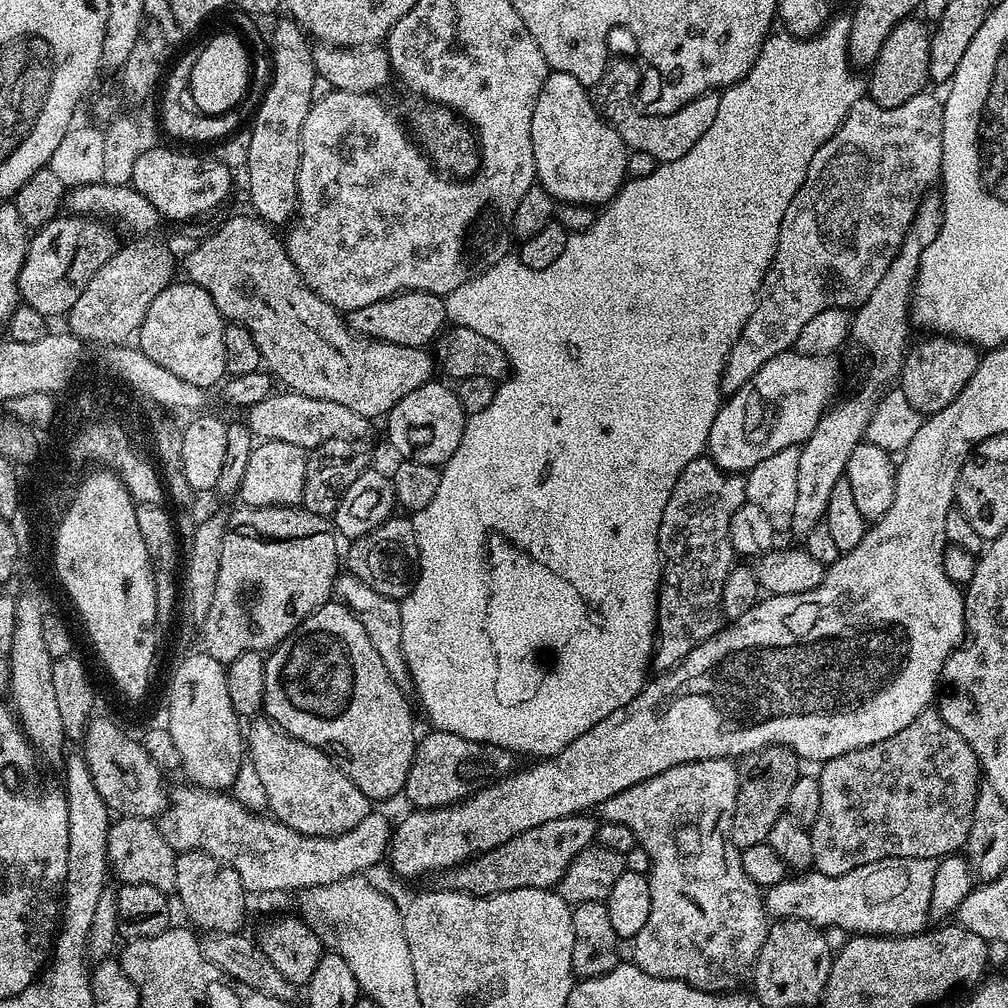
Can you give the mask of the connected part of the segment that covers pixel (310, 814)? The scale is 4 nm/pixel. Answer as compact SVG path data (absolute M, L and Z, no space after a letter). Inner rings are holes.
M256 718L251 721L252 729L246 732L246 756L258 770L258 782L266 794L266 808L275 819L281 820L295 832L307 836L337 836L346 830L356 828L362 818L370 811L370 801L352 779L344 773L343 768L333 757L321 748L310 746L293 736L287 736L277 724L267 718Z

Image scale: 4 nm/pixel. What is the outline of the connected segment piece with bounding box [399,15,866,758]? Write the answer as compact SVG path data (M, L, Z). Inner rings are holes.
M833 15L828 23L814 36L801 38L783 30L773 31L765 40L763 46L760 47L760 56L754 62L752 69L738 83L732 84L720 92L718 115L714 117L710 130L706 130L706 134L702 134L702 138L698 138L698 142L694 142L694 146L690 146L690 150L686 150L686 154L682 154L682 158L657 163L654 172L647 175L646 178L625 179L623 186L616 191L615 196L597 211L596 221L590 226L590 230L582 230L569 235L566 250L562 250L562 255L558 257L558 262L554 262L554 266L546 266L546 270L530 270L526 266L522 266L519 258L505 258L499 260L494 266L487 268L479 276L468 280L462 286L458 286L458 290L448 293L444 300L447 319L457 328L478 330L478 334L486 334L486 338L490 338L490 342L498 342L498 346L502 346L502 350L508 355L510 371L503 383L495 389L493 401L481 413L467 417L462 442L458 442L458 450L454 450L454 454L448 459L447 464L443 465L438 482L438 494L434 494L434 499L430 501L430 506L426 506L426 510L415 513L411 517L414 526L414 538L418 542L420 562L418 575L412 589L409 590L403 600L399 601L400 617L402 618L402 654L404 655L404 665L408 667L411 687L416 687L416 696L420 699L420 704L424 707L429 722L432 723L429 725L433 729L458 734L467 740L477 740L480 744L493 744L499 748L507 748L513 754L525 752L526 755L532 756L528 758L547 758L557 756L563 748L570 746L570 742L574 742L574 738L578 738L578 734L586 734L586 730L590 730L590 726L602 722L602 718L606 718L606 714L614 714L622 706L629 704L644 688L650 676L652 654L656 647L656 601L660 591L658 526L662 522L662 510L666 510L666 502L674 490L674 482L678 482L684 468L690 466L690 462L701 459L705 455L710 426L714 426L714 418L722 403L720 379L724 373L724 363L734 346L734 342L746 326L750 314L754 314L754 306L760 296L760 286L764 283L764 273L767 272L776 253L782 218L786 218L786 206L790 206L794 194L798 194L814 154L818 154L818 150L834 135L838 126L842 126L846 114L850 114L850 106L854 106L854 102L865 99L865 77L863 75L860 77L856 73L859 71L848 58L848 39L850 38L851 25L851 19L847 15Z

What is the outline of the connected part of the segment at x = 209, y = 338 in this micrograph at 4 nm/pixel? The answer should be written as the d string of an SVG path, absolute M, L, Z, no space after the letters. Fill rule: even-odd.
M173 282L150 302L146 318L140 324L138 346L158 366L170 370L182 382L190 382L205 390L219 385L226 376L226 355L223 332L226 321L221 316L214 298L202 290L202 286L191 282Z

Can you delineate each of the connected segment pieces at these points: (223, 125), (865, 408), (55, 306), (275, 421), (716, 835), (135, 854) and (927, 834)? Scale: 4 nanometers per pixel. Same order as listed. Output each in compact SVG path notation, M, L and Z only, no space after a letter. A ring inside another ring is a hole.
M193 47L186 51L176 62L169 67L164 78L162 86L162 102L160 104L160 120L165 132L172 138L182 142L214 142L234 131L242 124L244 118L247 119L248 114L245 114L242 109L253 111L262 101L263 94L268 89L271 80L271 67L264 64L257 72L256 69L251 73L249 81L249 91L245 99L241 101L241 108L232 109L221 116L205 116L203 113L197 112L191 107L186 108L178 96L178 92L185 93L188 88L189 76L194 68L194 63L197 61L199 49Z
M943 195L925 196L914 214L914 222L910 222L910 230L906 230L906 238L902 238L898 254L894 254L890 266L886 266L886 274L882 274L878 286L874 286L870 293L870 298L866 298L866 302L855 309L850 340L853 345L856 343L860 347L860 352L864 355L864 376L868 379L868 385L845 400L837 399L825 412L818 426L814 426L814 434L810 434L810 438L799 445L798 494L794 501L790 532L800 538L807 537L810 530L822 523L826 514L826 502L830 502L830 490L834 490L834 485L844 479L846 462L850 462L850 454L854 454L854 450L864 440L866 422L870 422L876 401L885 389L897 383L910 344L908 328L910 329L912 291L918 278L918 266L922 262L922 254L926 254L926 246L938 238L943 221Z
M60 214L48 224L35 229L28 240L28 249L22 262L22 268L18 274L17 286L20 288L20 299L23 303L29 304L34 310L38 310L46 318L52 316L63 317L78 302L78 294L94 278L98 269L111 258L117 250L118 241L116 236L107 228L107 223L96 218L77 216L75 214Z
M280 390L267 396L253 408L247 409L246 416L246 427L257 441L290 442L290 446L298 446L305 450L317 448L322 446L322 442L331 440L363 441L370 424L369 417L354 414L354 410L338 406L338 402L306 398L306 394L298 394L291 390Z
M731 759L726 760L695 760L678 766L670 766L670 770L662 770L662 774L654 774L654 778L646 778L646 782L638 782L618 794L614 798L606 798L598 806L599 819L618 822L622 826L630 826L636 836L636 843L644 848L648 855L650 871L647 873L650 886L650 918L646 918L646 926L638 930L638 934L631 941L632 957L637 968L654 978L663 980L681 980L704 992L719 992L721 994L739 989L740 984L747 985L752 979L752 970L756 966L756 959L762 950L762 942L766 942L766 934L770 927L768 909L764 907L764 897L759 884L754 883L742 870L740 861L741 849L732 840L732 823L736 813L738 786L740 785L740 769Z
M120 816L117 821L108 830L107 852L111 875L117 876L120 884L145 884L166 894L175 893L174 870L178 853L160 833L157 821L143 816Z
M930 706L925 712L918 714L918 718L914 718L914 722L910 722L910 726L898 730L898 734L894 734L894 738L886 738L886 742L859 748L833 760L825 760L821 768L824 769L818 772L818 779L822 790L822 802L818 809L818 818L810 826L813 840L812 862L815 871L831 876L841 876L850 874L850 870L854 870L858 866L866 866L870 862L878 862L882 858L930 858L939 861L943 857L959 853L965 847L967 835L970 834L975 798L982 785L980 763L974 750L970 750L966 738L962 738L962 734L958 734L958 730L946 726L946 722L935 707Z

